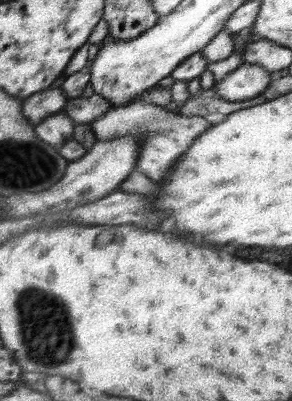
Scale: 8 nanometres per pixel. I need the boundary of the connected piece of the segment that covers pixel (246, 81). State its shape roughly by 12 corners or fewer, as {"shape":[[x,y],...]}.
{"shape":[[244,63],[215,81],[214,93],[227,101],[254,98],[275,75]]}

